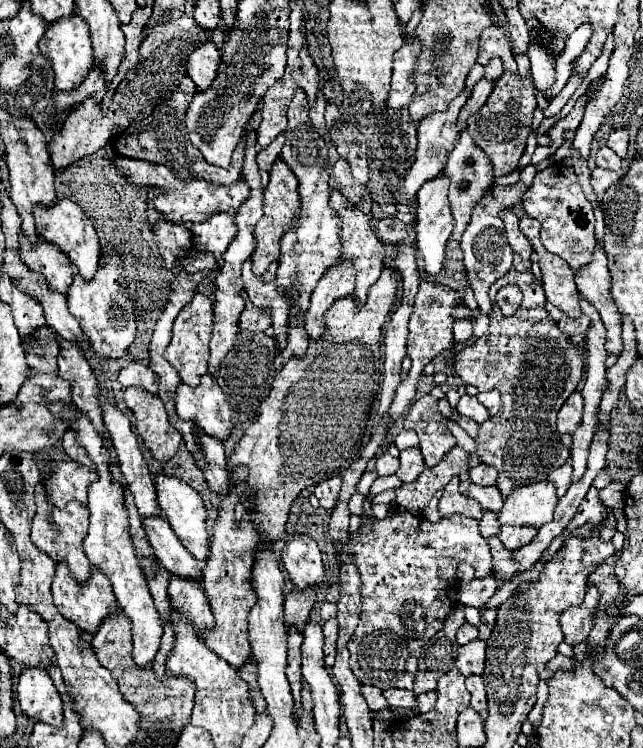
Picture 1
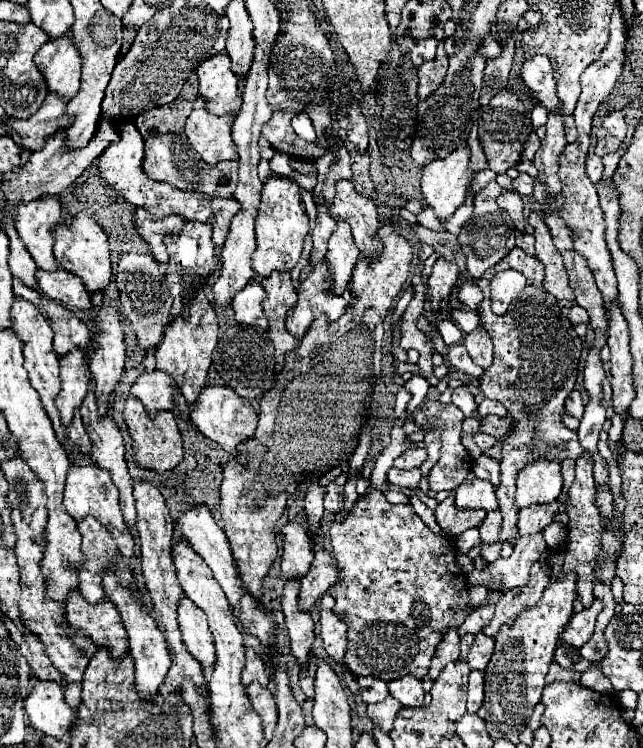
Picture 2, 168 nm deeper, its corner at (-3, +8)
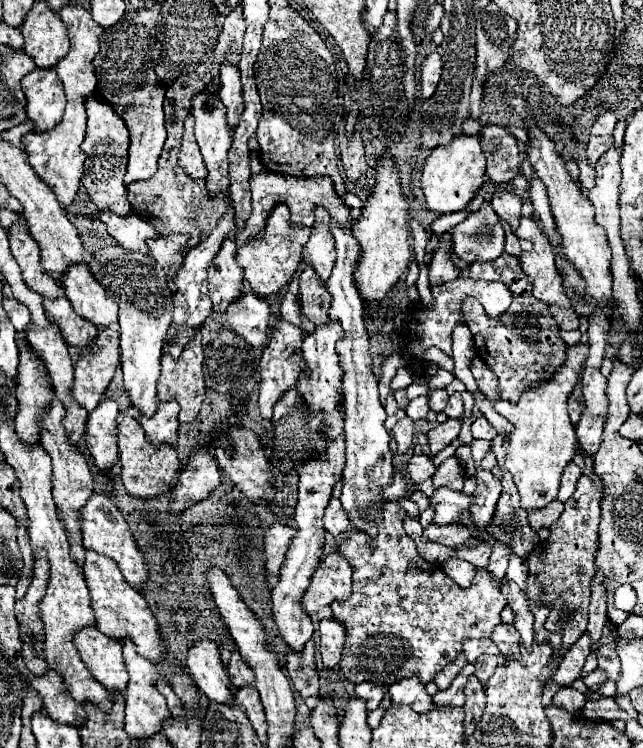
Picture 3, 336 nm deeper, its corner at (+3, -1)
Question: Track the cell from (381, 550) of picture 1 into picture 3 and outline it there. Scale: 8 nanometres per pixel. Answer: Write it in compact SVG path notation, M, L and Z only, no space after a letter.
M386 502L384 520L378 528L376 540L368 542L364 532L354 530L352 536L338 548L352 566L352 596L344 602L334 602L330 608L334 618L346 626L346 648L342 654L340 670L354 684L368 680L380 686L390 686L408 676L418 676L424 684L432 682L436 672L456 660L466 638L490 638L494 626L500 624L500 612L506 606L472 604L470 598L466 598L466 590L462 590L440 568L436 568L432 562L426 562L418 554L414 540L406 536L402 528L404 518L406 512L398 504Z

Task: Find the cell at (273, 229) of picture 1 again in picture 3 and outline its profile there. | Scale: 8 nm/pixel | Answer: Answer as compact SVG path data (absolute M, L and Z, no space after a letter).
M278 204L266 224L266 234L262 240L250 242L246 246L238 248L236 260L244 270L244 278L250 282L252 292L260 298L266 298L270 294L278 294L294 276L298 264L300 264L300 254L302 254L302 246L310 236L310 228L306 226L292 226L290 222L290 212L288 206Z

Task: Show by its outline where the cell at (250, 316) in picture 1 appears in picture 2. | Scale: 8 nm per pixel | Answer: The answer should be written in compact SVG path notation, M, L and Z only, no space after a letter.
M250 279L248 285L240 293L236 293L236 297L232 299L236 321L248 323L248 325L258 325L258 327L266 329L268 321L266 321L264 311L262 311L262 299L264 297L266 297L266 293L260 287L260 283Z

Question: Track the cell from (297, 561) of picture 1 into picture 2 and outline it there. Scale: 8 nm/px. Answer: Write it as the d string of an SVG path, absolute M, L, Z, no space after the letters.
M286 523L284 533L284 555L282 555L282 573L286 579L300 579L310 569L314 561L314 547L310 535L298 523Z

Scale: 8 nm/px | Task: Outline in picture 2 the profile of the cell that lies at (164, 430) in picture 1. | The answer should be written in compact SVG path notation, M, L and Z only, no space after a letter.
M130 395L126 399L126 409L124 409L124 419L128 425L128 431L134 439L134 459L148 469L156 471L168 471L176 467L182 461L182 439L176 427L176 417L172 411L160 411L154 419L148 415L146 407L142 407L140 399L134 399Z

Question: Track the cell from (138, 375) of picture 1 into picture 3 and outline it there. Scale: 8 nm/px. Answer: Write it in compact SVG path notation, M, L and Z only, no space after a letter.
M160 402L158 412L152 418L140 416L148 440L156 446L176 446L178 442L178 404L176 402Z

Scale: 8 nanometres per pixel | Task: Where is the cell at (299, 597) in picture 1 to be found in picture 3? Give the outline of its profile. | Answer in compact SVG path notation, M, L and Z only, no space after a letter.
M338 552L328 554L312 576L310 588L302 598L302 608L308 614L314 614L322 606L330 606L336 600L346 600L350 596L350 586L352 568L348 560L344 560Z

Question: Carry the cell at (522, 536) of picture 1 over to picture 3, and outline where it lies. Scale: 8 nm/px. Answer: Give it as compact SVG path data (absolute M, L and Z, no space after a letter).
M554 500L554 502L550 502L548 506L538 508L538 510L530 510L530 512L528 512L530 526L532 526L536 532L538 532L540 528L550 528L550 524L560 518L562 510L564 510L564 504L562 504L560 500Z

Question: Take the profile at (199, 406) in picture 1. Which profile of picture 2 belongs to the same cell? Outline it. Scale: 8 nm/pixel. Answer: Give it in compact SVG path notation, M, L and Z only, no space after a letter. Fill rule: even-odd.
M206 381L204 389L200 391L198 401L194 403L194 409L190 413L190 421L196 425L196 429L200 429L202 435L206 435L208 439L216 441L224 451L232 453L238 461L246 463L244 455L238 455L238 445L254 435L256 429L256 421L258 415L254 413L252 405L248 399L240 397L234 389L224 387L224 385L214 385L212 381ZM222 427L222 429L220 429Z

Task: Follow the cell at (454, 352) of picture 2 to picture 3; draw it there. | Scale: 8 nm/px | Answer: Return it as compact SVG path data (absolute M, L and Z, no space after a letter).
M574 344L568 348L568 356L564 364L560 366L560 372L548 380L548 384L540 384L532 390L528 390L518 404L510 404L504 400L494 402L494 408L498 414L502 414L508 422L514 424L514 432L508 436L508 456L504 462L504 468L512 474L514 484L522 498L522 508L534 510L544 508L558 496L560 488L560 476L566 468L566 464L572 460L572 456L578 452L578 438L574 432L574 426L568 418L568 396L574 390L578 376L584 368L584 360L588 356L586 344Z

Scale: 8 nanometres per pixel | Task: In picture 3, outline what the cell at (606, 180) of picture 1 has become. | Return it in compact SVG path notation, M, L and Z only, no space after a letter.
M578 162L578 168L580 168L580 184L582 184L582 190L590 190L594 186L594 168L588 164L588 162Z

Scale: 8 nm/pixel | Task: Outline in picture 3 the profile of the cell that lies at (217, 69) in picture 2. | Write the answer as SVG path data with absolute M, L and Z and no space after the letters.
M200 92L192 100L192 116L196 118L196 140L198 140L200 152L204 156L204 166L208 170L208 176L206 176L208 198L216 198L222 190L228 190L228 186L230 186L228 150L230 150L230 142L232 142L232 130L226 124L226 108L218 96Z

